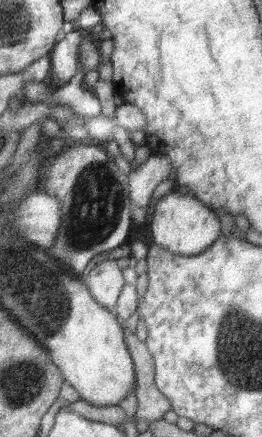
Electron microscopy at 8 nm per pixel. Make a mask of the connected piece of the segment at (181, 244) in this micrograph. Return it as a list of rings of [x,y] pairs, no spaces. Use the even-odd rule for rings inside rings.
[[[175,189],[160,200],[150,226],[156,243],[184,256],[196,256],[206,252],[223,235],[222,220],[217,211],[193,194],[182,196]]]

